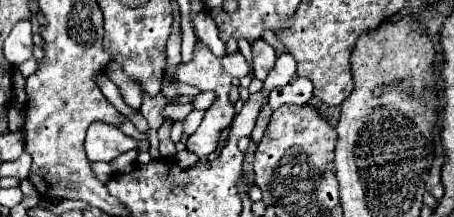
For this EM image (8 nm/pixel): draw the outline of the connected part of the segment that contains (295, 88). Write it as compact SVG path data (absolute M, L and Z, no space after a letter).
M294 78L282 88L274 88L268 97L268 104L276 110L282 104L308 104L312 98L312 82L308 78Z

